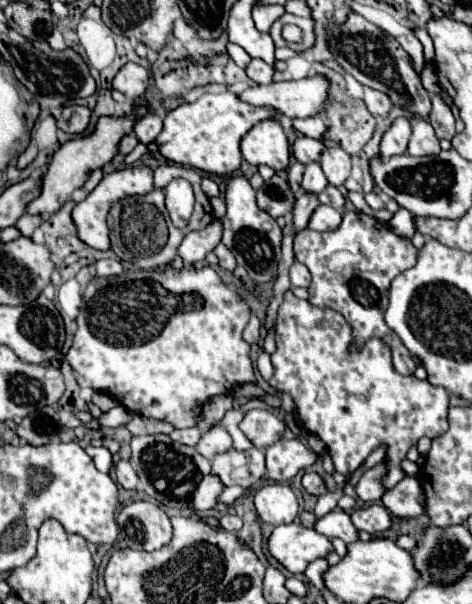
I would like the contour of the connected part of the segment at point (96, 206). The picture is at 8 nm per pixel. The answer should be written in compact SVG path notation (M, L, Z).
M136 165L136 167L126 167L122 171L114 171L102 177L102 181L98 183L98 187L78 205L74 205L72 211L72 221L78 229L78 239L84 241L86 245L100 249L100 251L108 251L111 246L109 238L109 228L107 225L107 215L110 211L110 205L114 201L120 201L126 195L145 195L153 190L153 171L145 165Z

